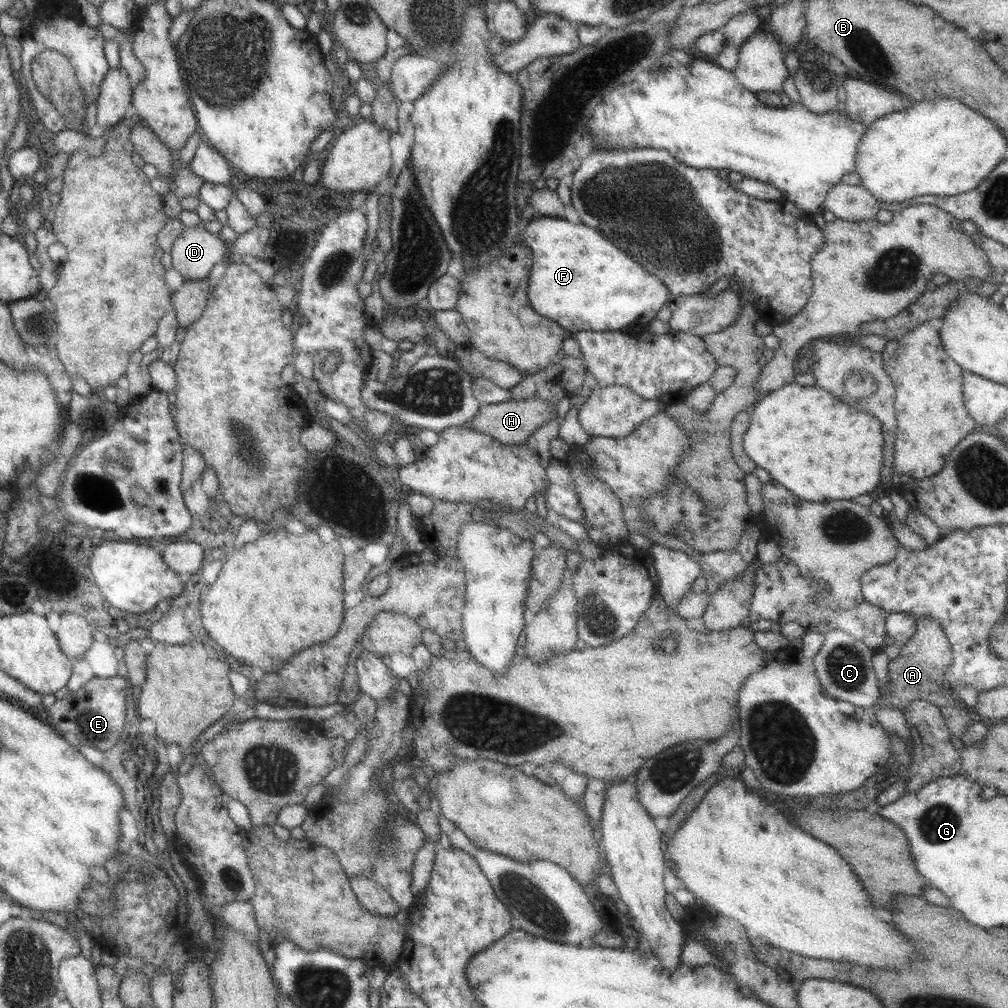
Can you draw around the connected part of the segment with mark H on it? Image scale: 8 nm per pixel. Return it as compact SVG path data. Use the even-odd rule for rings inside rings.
M507 399L497 404L480 405L479 412L462 425L486 434L501 444L519 445L524 443L538 426L551 419L561 421L556 417L555 406L547 403L545 399Z

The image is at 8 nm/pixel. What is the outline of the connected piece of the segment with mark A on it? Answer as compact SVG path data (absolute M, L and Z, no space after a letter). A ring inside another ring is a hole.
M929 617L916 619L916 631L899 647L896 658L889 660L886 682L888 691L884 695L880 692L877 701L882 700L887 706L896 708L902 713L904 708L914 701L924 701L938 708L945 705L945 700L941 700L939 684L944 683L945 671L952 663L952 650L939 622Z

